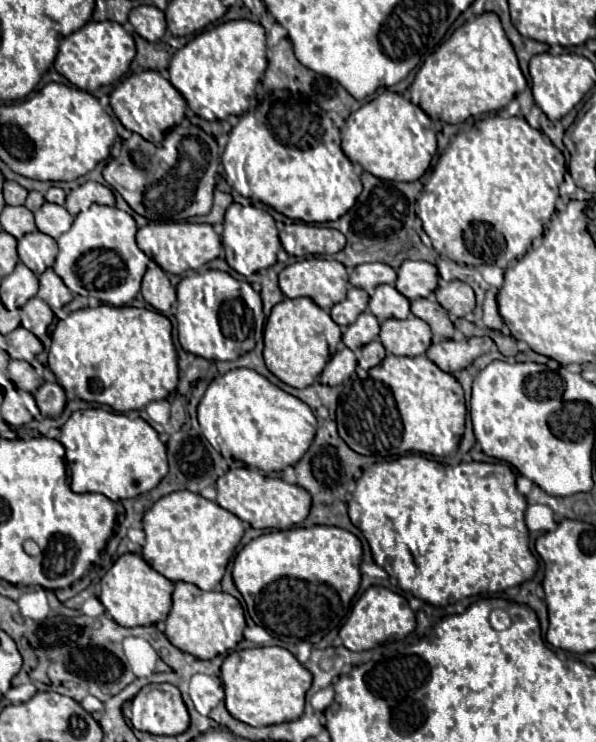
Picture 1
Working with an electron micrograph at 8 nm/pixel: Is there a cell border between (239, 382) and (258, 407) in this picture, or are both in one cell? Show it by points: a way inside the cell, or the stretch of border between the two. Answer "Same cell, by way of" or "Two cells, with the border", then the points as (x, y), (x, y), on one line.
Same cell, by way of (248, 396)

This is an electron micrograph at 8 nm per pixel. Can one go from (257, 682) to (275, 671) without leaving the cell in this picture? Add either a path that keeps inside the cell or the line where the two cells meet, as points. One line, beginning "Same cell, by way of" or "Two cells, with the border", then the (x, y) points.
Same cell, by way of (268, 680)

